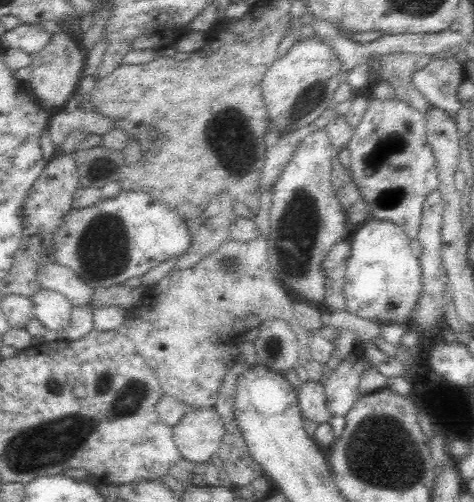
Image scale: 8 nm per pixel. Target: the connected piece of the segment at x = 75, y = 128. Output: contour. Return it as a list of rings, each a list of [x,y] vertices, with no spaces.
[[[79,107],[71,112],[66,112],[64,109],[54,110],[54,112],[58,112],[58,114],[54,114],[54,116],[51,114],[47,127],[56,150],[60,148],[62,142],[73,135],[101,135],[112,127],[116,127],[114,120],[97,113],[95,110],[85,111]]]

